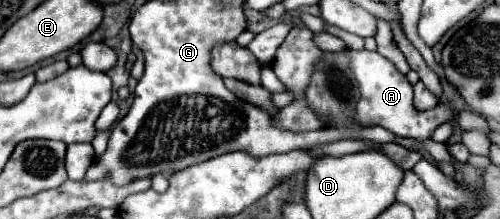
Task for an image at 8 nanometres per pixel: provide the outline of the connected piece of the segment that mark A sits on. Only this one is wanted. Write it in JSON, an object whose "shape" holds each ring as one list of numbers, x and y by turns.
{"shape":[[350,51,352,57,352,73,360,87,360,101,356,105,356,123,368,127,368,125,380,125,388,131,392,131,396,137,408,137,416,141,426,141,432,137,434,129,446,121,452,121,456,117,456,111,450,103,442,101,434,109,418,111,414,107,412,99,412,85,406,81,406,75,398,73,398,69,380,53,370,51]]}

